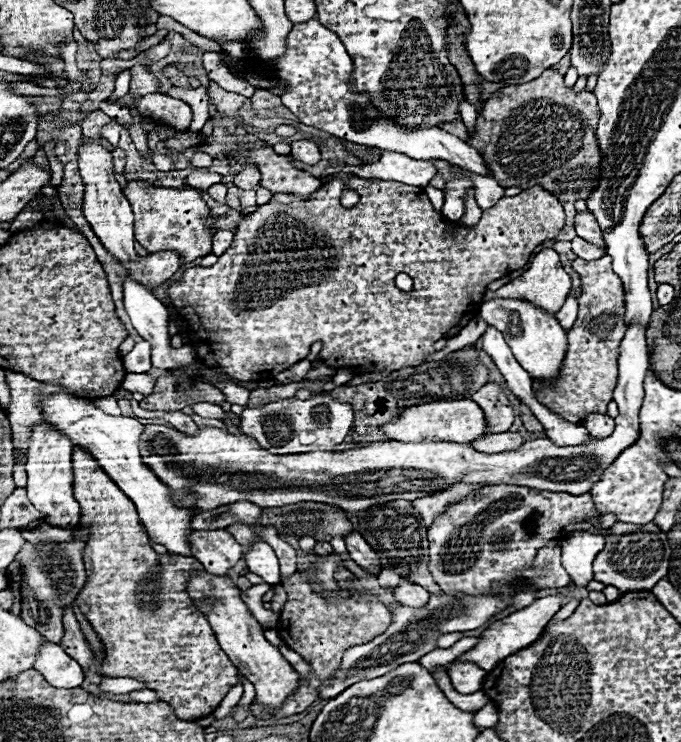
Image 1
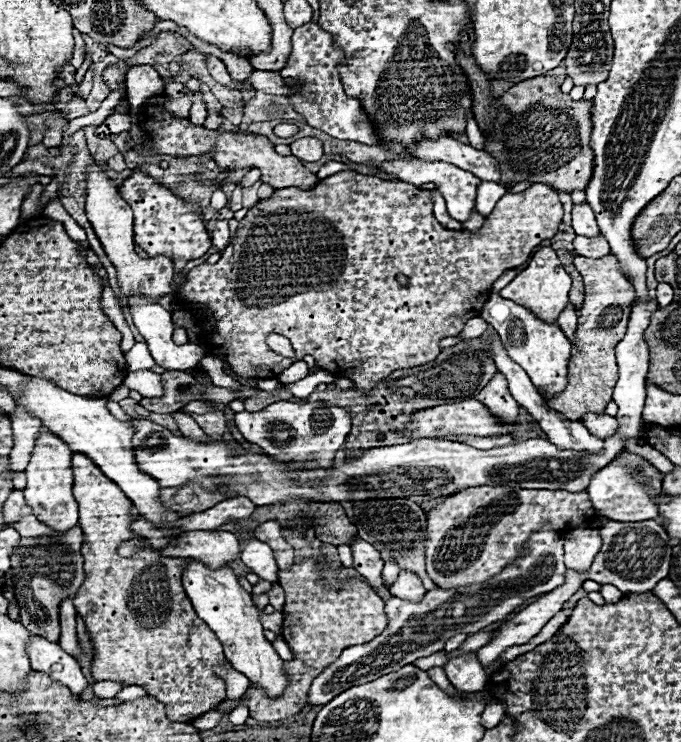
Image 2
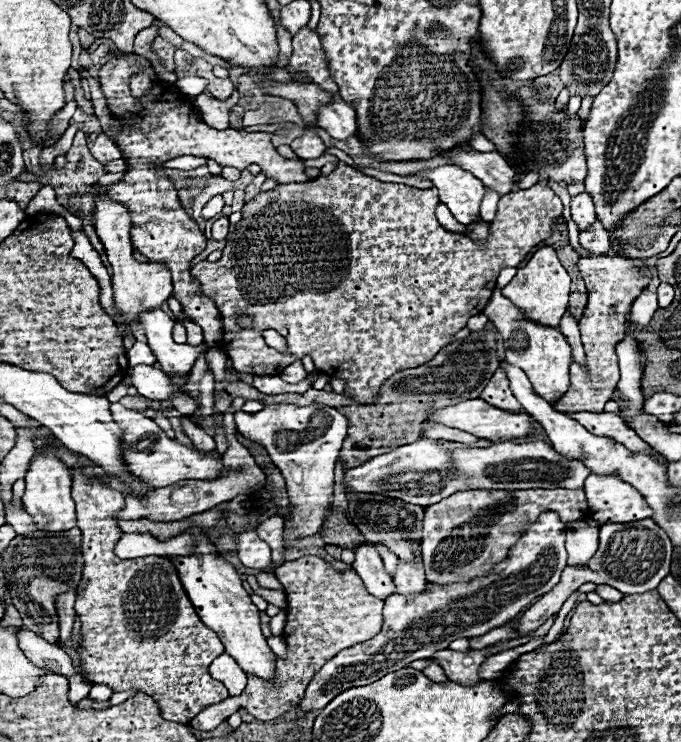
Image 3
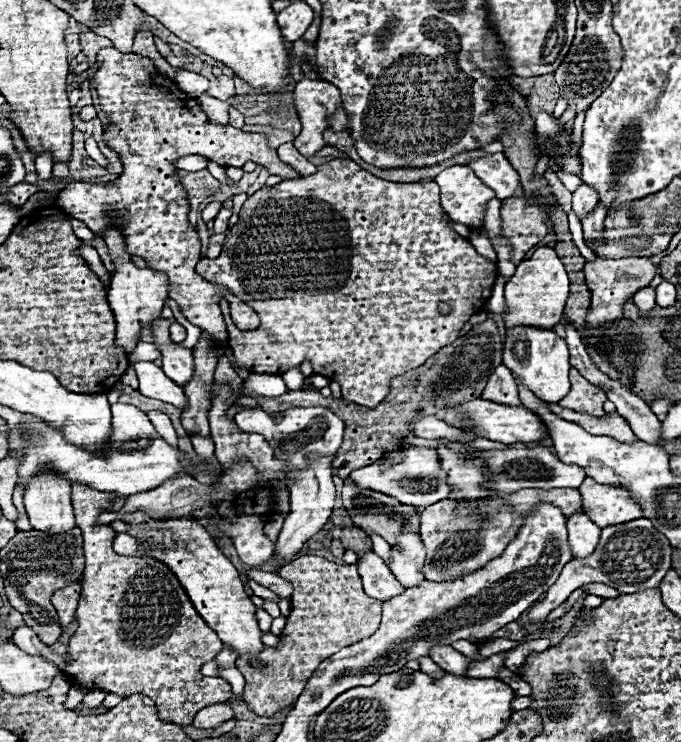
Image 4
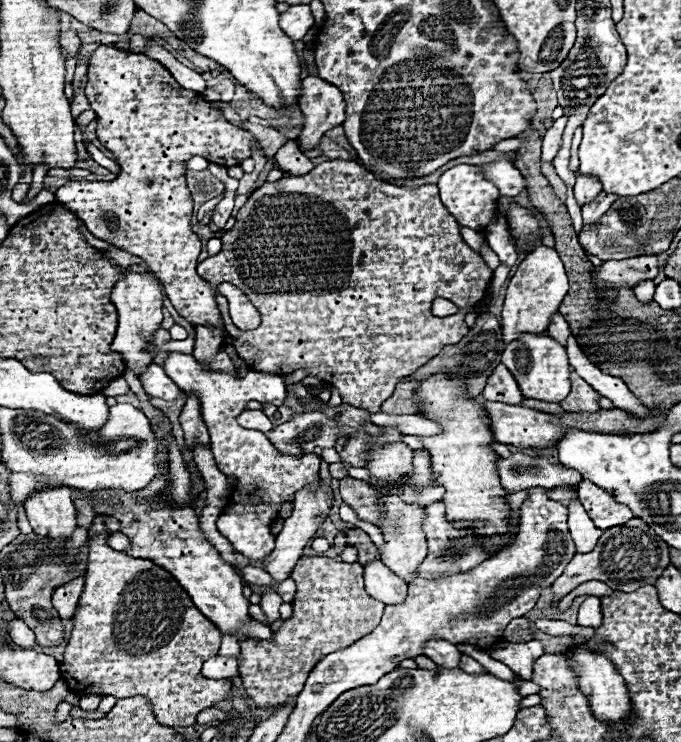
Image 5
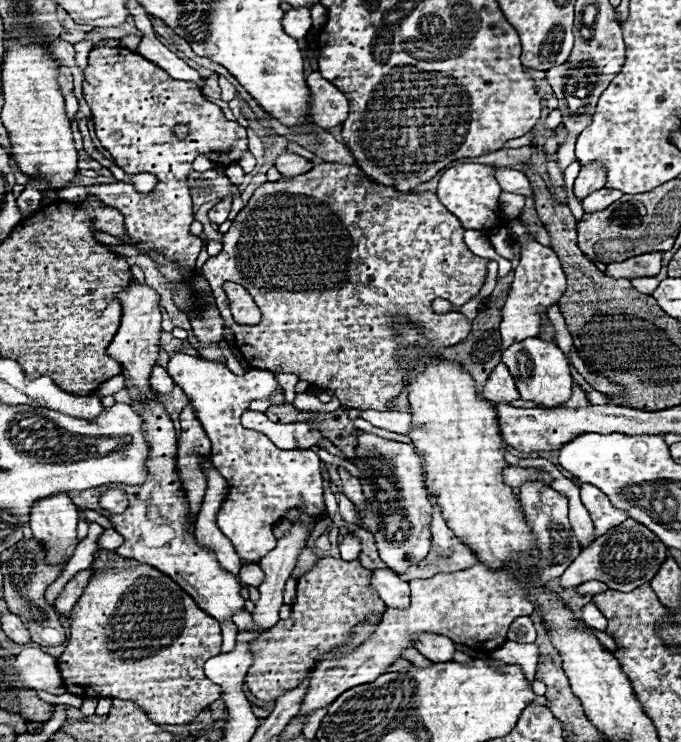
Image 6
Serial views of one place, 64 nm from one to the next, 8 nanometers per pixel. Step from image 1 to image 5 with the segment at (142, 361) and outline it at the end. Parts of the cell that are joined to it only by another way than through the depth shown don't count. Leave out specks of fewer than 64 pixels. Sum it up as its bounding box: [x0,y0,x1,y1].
[152,335,193,354]

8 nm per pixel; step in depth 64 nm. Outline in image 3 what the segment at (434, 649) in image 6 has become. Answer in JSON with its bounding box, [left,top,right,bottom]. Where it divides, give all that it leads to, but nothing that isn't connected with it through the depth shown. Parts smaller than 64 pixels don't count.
[432,614,557,686]

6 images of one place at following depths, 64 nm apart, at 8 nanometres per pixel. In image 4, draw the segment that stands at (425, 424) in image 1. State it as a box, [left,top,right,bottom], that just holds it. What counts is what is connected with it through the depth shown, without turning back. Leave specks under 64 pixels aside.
[438,398,548,444]

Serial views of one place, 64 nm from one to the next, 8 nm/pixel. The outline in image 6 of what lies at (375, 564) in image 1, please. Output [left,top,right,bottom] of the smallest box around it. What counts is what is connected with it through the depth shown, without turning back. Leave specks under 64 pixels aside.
[372,570,410,608]

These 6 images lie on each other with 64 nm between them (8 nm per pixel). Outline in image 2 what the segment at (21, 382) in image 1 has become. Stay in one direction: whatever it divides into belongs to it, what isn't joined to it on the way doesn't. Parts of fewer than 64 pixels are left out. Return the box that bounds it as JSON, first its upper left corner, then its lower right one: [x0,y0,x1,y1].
[8,406,42,480]

